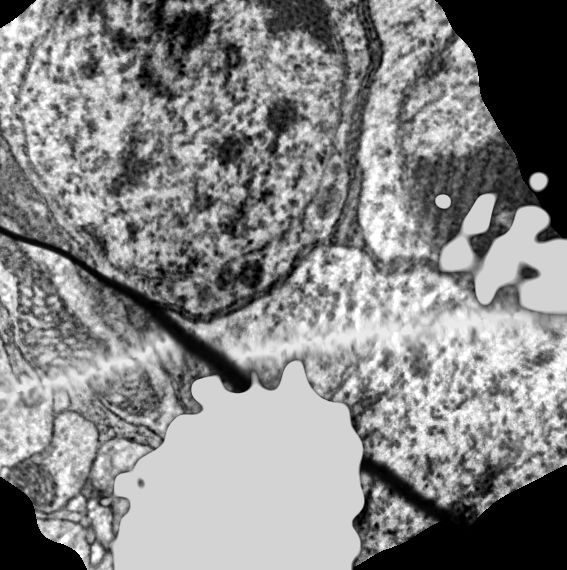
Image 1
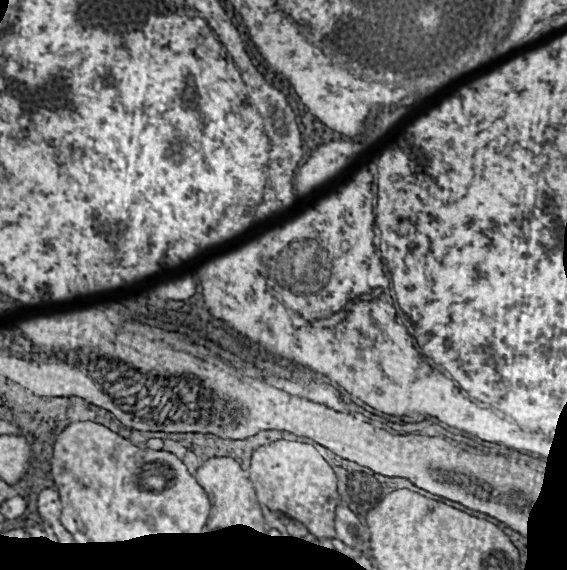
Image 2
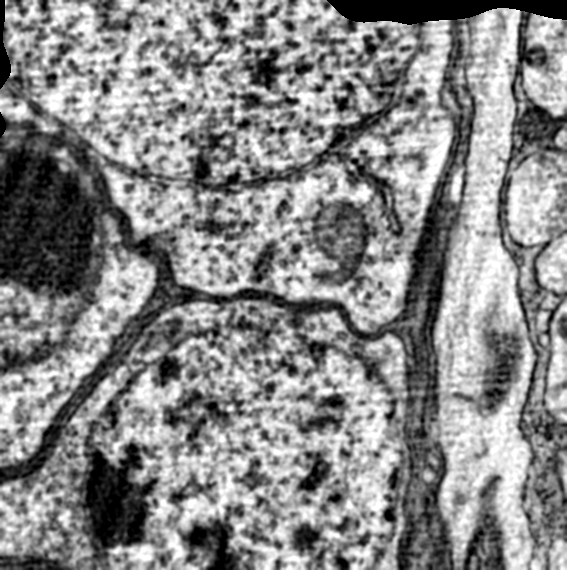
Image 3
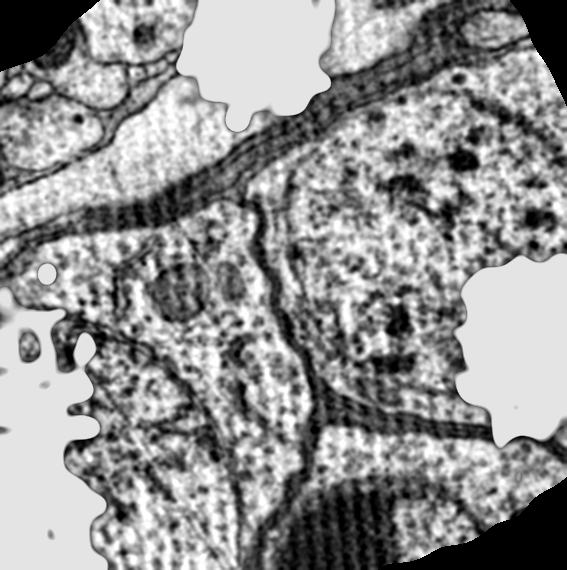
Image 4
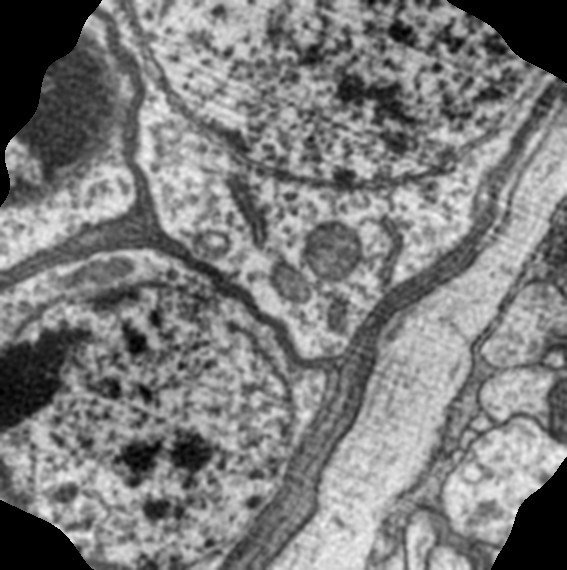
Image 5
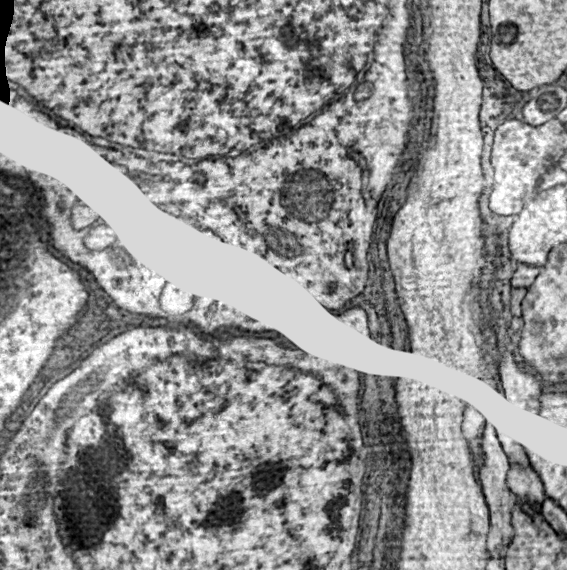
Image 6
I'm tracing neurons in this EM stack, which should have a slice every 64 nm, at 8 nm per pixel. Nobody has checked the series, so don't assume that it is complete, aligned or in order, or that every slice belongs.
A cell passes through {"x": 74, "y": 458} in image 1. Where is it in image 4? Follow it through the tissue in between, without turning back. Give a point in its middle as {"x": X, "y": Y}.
{"x": 56, "y": 53}

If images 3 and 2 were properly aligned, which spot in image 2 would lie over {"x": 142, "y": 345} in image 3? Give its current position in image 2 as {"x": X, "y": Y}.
{"x": 267, "y": 87}

